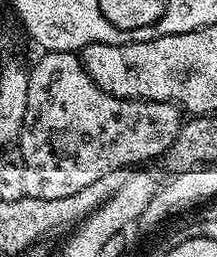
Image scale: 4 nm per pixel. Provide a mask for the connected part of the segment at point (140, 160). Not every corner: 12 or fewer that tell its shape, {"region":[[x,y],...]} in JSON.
{"region":[[71,50],[28,70],[26,195],[167,155],[173,102],[108,94]]}

